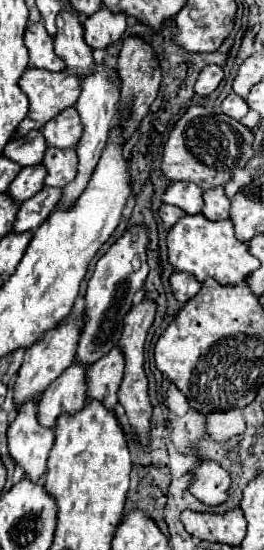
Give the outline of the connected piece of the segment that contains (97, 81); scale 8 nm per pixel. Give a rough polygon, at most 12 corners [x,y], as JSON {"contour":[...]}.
{"contour":[[96,66],[74,108],[82,136],[78,174],[56,204],[68,210],[88,186],[116,118],[116,72]]}

